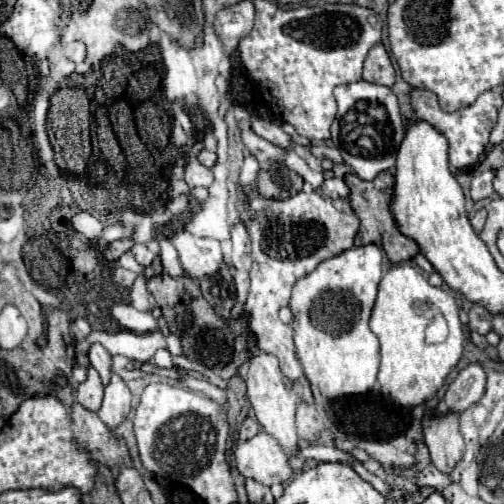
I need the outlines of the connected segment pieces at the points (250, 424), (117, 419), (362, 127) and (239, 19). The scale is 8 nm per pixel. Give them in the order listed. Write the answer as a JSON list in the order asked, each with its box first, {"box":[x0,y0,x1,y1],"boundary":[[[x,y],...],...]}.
[{"box":[239,419,259,441],"boundary":[[[245,419],[245,421],[241,423],[241,427],[239,427],[239,441],[251,439],[253,435],[257,435],[257,431],[259,431],[259,425],[257,425],[253,419]]]},{"box":[99,375,131,429],"boundary":[[[113,375],[111,383],[105,387],[103,405],[99,409],[99,419],[109,427],[117,429],[131,409],[131,391],[121,381],[121,377]]]},{"box":[331,81,405,179],"boundary":[[[369,81],[345,83],[335,89],[339,115],[331,127],[331,141],[341,151],[341,157],[361,179],[375,179],[381,171],[395,165],[395,153],[405,137],[403,121],[399,115],[397,97],[389,87]]]},{"box":[213,1,255,51],"boundary":[[[241,1],[241,3],[229,5],[221,11],[217,11],[213,27],[215,27],[221,43],[233,51],[233,49],[237,49],[239,39],[243,39],[251,31],[253,17],[255,17],[253,3]]]}]

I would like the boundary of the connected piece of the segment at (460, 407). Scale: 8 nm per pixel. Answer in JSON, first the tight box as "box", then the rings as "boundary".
{"box":[437,363,485,413],"boundary":[[[469,363],[459,371],[455,381],[449,385],[445,397],[439,401],[437,411],[445,413],[449,409],[453,411],[465,411],[473,403],[477,403],[485,393],[485,369],[481,363]]]}

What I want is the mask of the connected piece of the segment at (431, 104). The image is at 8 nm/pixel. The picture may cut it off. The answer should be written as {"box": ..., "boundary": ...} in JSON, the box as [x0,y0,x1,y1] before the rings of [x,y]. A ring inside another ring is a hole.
{"box":[411,89,503,169],"boundary":[[[413,89],[411,105],[415,109],[417,121],[431,123],[439,133],[443,133],[449,139],[449,163],[457,169],[467,169],[467,167],[477,165],[479,157],[485,153],[485,149],[489,145],[489,135],[491,135],[493,127],[497,125],[497,109],[503,105],[503,99],[497,91],[485,91],[483,95],[477,97],[477,101],[473,105],[447,113],[439,107],[435,93],[431,93],[427,89]]]}

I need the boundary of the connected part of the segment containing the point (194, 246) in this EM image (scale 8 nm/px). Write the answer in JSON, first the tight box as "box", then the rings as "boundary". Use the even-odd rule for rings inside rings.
{"box":[169,229,225,279],"boundary":[[[187,229],[169,231],[169,239],[179,251],[181,267],[189,277],[201,279],[207,275],[215,275],[225,263],[219,241],[195,237]]]}

